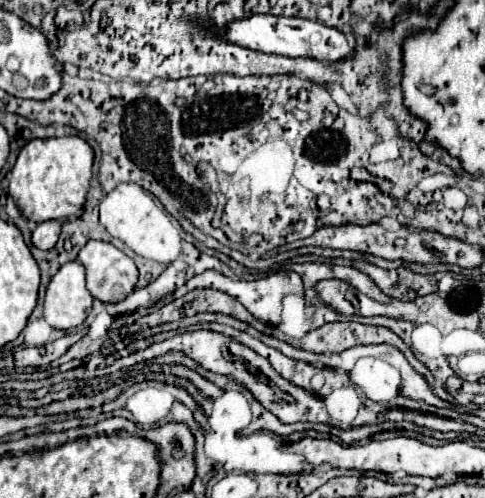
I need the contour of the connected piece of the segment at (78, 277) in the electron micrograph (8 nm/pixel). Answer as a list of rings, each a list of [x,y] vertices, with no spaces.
[[[79,261],[59,267],[51,277],[45,293],[45,321],[55,329],[71,329],[81,325],[91,311],[93,297],[85,289],[85,269]]]

